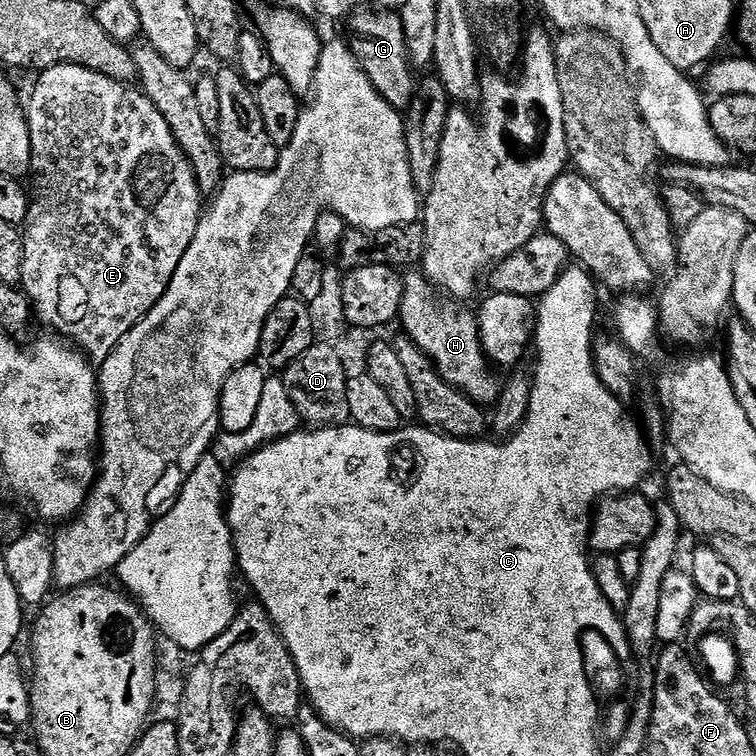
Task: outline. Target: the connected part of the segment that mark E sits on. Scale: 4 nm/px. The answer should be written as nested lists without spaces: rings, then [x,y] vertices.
[[[73,64],[54,66],[39,73],[35,80],[32,97],[26,100],[32,151],[30,171],[32,205],[26,222],[22,225],[24,253],[19,287],[28,297],[28,303],[31,304],[37,321],[41,320],[46,327],[53,328],[48,330],[57,337],[71,342],[93,365],[99,366],[106,362],[106,358],[110,358],[114,346],[118,346],[118,342],[122,342],[122,338],[126,338],[126,334],[134,330],[136,323],[158,303],[162,294],[166,294],[174,278],[174,270],[178,270],[178,262],[182,262],[182,254],[186,254],[186,250],[190,250],[190,242],[194,242],[194,234],[198,230],[202,215],[202,204],[200,208],[202,193],[186,154],[182,154],[170,126],[166,126],[166,118],[158,114],[158,106],[154,106],[154,102],[150,102],[150,98],[145,96],[139,87],[119,84],[114,82],[114,78],[106,78],[106,74],[98,74],[94,70],[86,70]]]

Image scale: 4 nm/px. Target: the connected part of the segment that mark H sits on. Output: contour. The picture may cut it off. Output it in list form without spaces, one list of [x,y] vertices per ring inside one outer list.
[[[412,270],[404,276],[404,289],[402,290],[402,306],[400,307],[400,314],[398,317],[398,324],[404,327],[403,335],[409,340],[413,340],[419,348],[428,355],[429,358],[434,362],[434,366],[442,374],[442,378],[446,378],[446,382],[450,382],[450,386],[454,386],[458,391],[464,392],[471,398],[473,402],[481,406],[492,406],[495,405],[498,400],[502,387],[502,380],[495,376],[497,373],[494,371],[493,365],[490,363],[487,356],[484,355],[484,347],[480,344],[480,321],[475,311],[467,312],[467,307],[461,306],[456,302],[448,302],[452,304],[436,304],[436,296],[438,292],[433,285],[429,284],[427,276],[421,274],[419,271]]]

